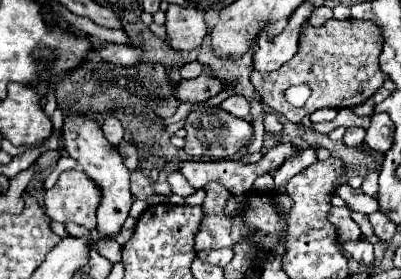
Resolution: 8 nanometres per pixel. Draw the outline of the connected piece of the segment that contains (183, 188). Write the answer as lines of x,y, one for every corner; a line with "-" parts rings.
169,172
169,176
167,176
167,182
169,182
169,186
171,186
171,192
173,194
179,194
179,196
189,196
189,194
193,194
195,190
189,186
189,182
179,174
179,172

